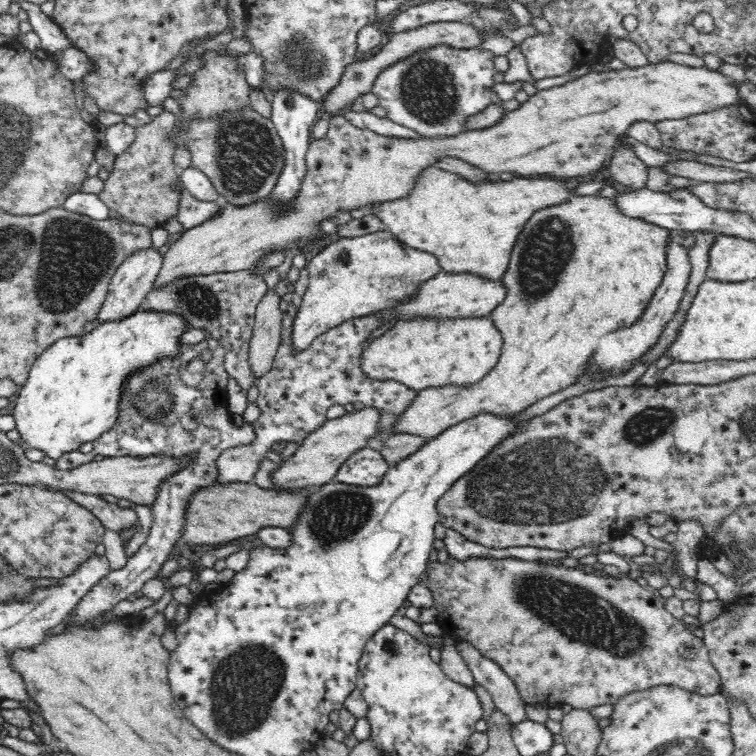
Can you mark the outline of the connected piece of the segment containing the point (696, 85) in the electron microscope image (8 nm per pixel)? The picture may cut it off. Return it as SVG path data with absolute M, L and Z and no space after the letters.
M665 60L656 64L649 62L646 66L637 69L625 67L617 71L590 71L562 86L539 90L528 101L522 103L520 108L508 111L506 116L494 126L466 130L451 137L380 136L371 130L355 127L346 120L344 115L330 116L326 136L322 139L313 138L310 141L305 156L306 175L302 178L294 198L283 202L266 196L246 206L226 203L218 210L216 216L193 229L185 230L182 236L170 245L163 257L163 265L154 288L166 286L182 276L248 270L256 266L260 259L276 251L290 258L302 248L299 246L302 241L306 244L321 237L324 234L321 224L325 220L335 221L338 212L351 212L374 204L382 204L382 202L405 199L413 191L417 178L428 168L436 168L435 164L446 157L468 162L483 173L495 177L503 173L513 173L528 178L546 176L545 178L548 179L570 181L582 178L593 179L598 175L602 163L610 156L615 145L626 135L632 122L646 120L657 123L666 119L688 119L697 114L743 104L738 94L739 83L740 81L722 74L721 71L712 70L704 65L690 67Z

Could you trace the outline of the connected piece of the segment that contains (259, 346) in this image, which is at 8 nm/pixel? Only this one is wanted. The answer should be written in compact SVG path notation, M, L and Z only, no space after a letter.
M274 289L266 290L255 310L253 337L250 339L249 361L256 378L266 375L281 344L283 316L281 296Z

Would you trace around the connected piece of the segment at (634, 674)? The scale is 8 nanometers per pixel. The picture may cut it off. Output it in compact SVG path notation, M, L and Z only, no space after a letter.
M471 558L465 561L449 559L446 564L439 561L429 561L425 570L429 574L429 580L424 584L432 591L434 597L434 607L438 610L437 621L444 634L457 640L465 640L486 658L494 661L510 679L514 681L520 697L527 704L541 703L547 706L558 706L570 704L574 709L592 710L597 706L614 704L618 698L625 697L626 694L646 690L655 686L677 686L684 690L710 696L721 692L721 678L718 670L714 668L710 660L710 651L704 641L686 629L684 622L679 616L673 615L666 607L658 590L640 586L637 580L630 577L606 577L586 573L575 567L553 566L548 564L537 564L534 561L518 560L517 558L487 559Z

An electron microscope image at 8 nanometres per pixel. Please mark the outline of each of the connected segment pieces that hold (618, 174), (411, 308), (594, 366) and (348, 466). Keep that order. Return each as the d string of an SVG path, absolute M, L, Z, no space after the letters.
M620 149L611 157L609 181L620 190L640 190L648 182L647 165L630 149Z
M440 272L434 278L422 282L410 298L398 302L396 306L378 310L370 315L376 315L380 319L380 326L385 323L390 324L392 321L396 324L398 321L411 321L412 319L488 317L490 312L502 302L504 296L506 296L506 290L500 280L488 281L470 273L448 274Z
M676 235L668 238L668 242L666 242L667 269L653 299L635 325L618 329L615 333L610 333L601 338L598 350L592 357L593 363L589 364L590 370L586 372L586 375L594 374L595 371L601 369L602 371L612 371L614 375L628 372L628 366L632 366L634 360L638 356L642 356L656 342L660 332L662 332L666 323L674 318L674 314L678 312L678 307L682 302L691 273L688 251L688 248L680 244Z
M366 448L338 469L335 481L350 486L373 487L380 484L389 467L380 452Z

